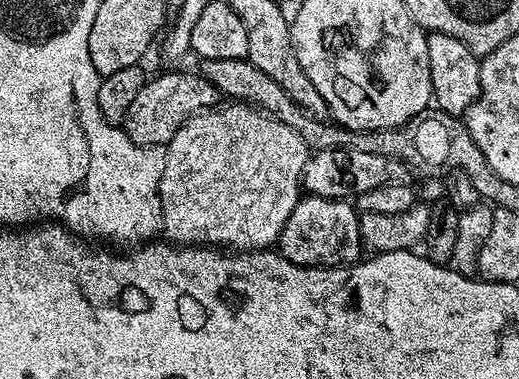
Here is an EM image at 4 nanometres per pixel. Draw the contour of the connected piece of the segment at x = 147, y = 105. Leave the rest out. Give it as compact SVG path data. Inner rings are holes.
M160 72L144 80L141 91L133 99L122 123L123 132L133 139L135 145L162 146L171 142L173 135L190 117L196 117L204 109L210 109L220 100L221 94L198 72Z

